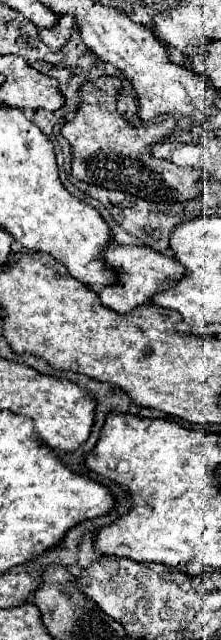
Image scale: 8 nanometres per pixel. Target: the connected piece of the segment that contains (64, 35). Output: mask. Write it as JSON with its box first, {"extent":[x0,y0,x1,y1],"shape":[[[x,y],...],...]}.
{"extent":[39,16,75,52],"shape":[[[59,16],[57,26],[53,26],[53,30],[39,30],[39,34],[41,34],[41,40],[53,52],[57,52],[57,50],[61,50],[69,42],[73,26],[75,26],[75,18],[73,16]]]}

